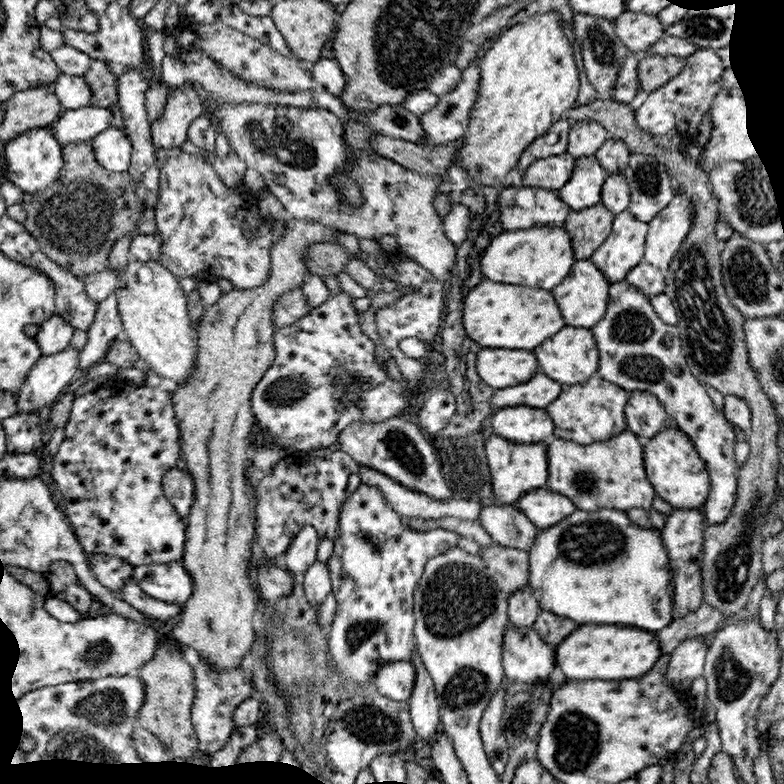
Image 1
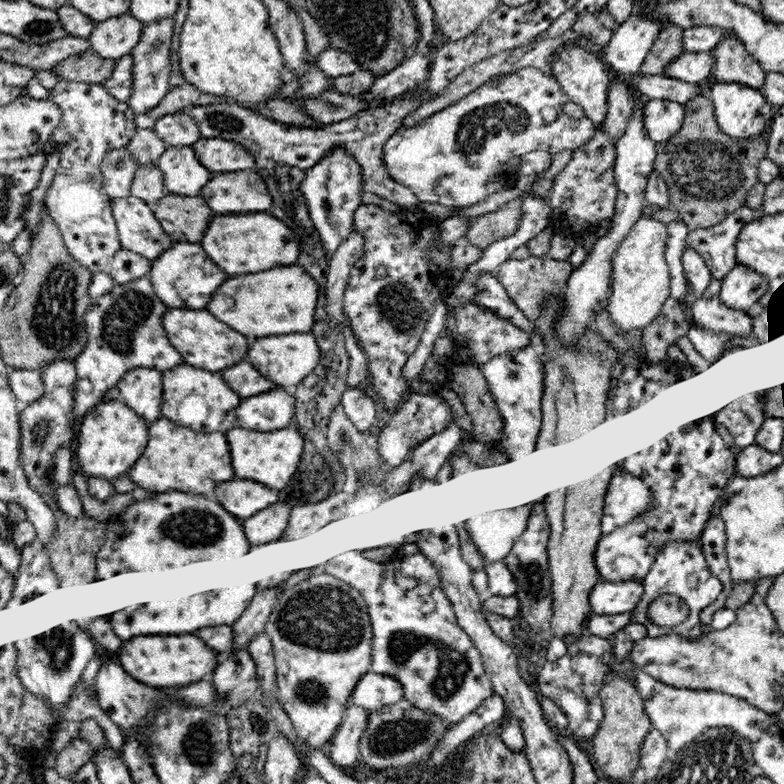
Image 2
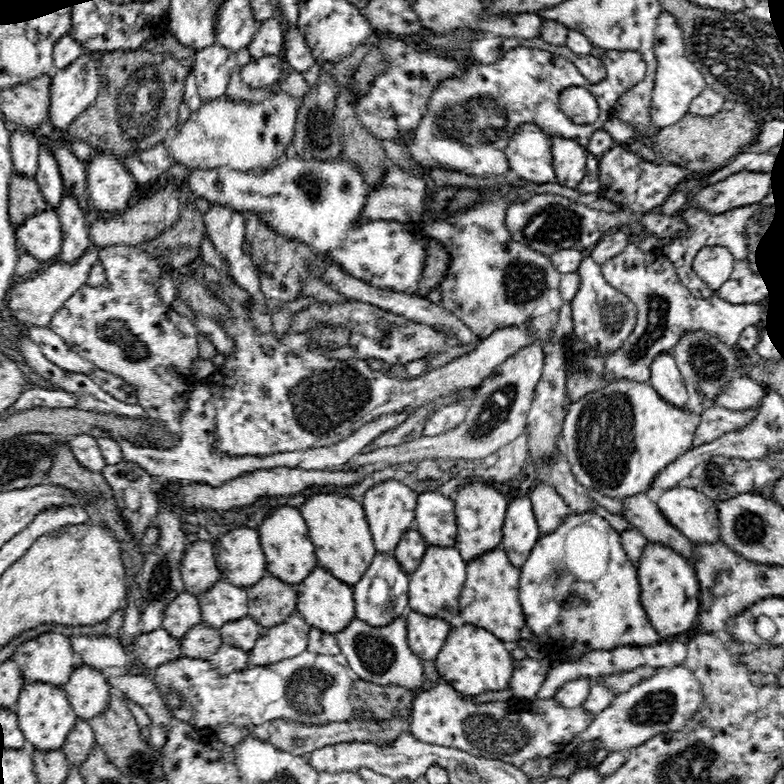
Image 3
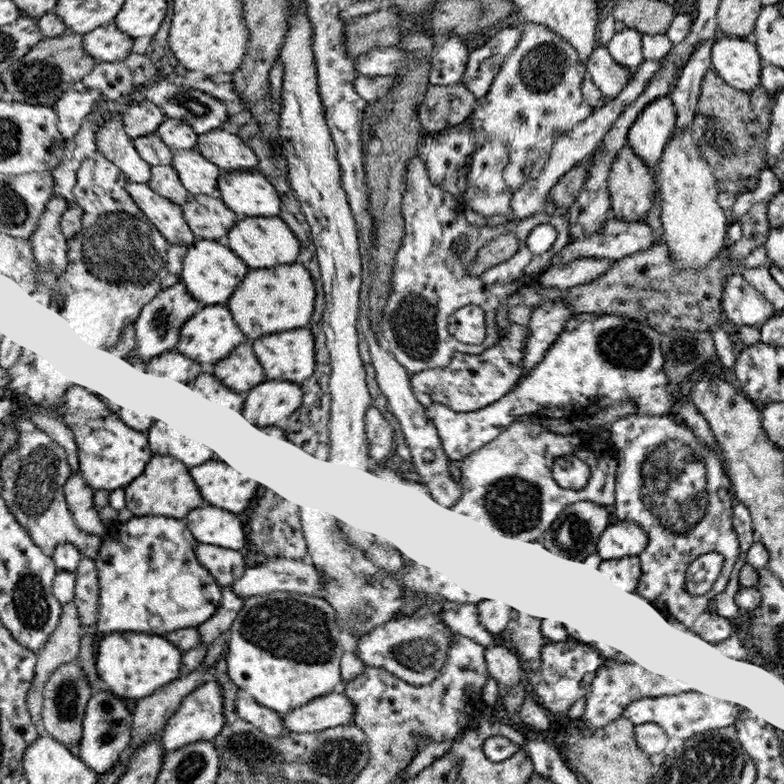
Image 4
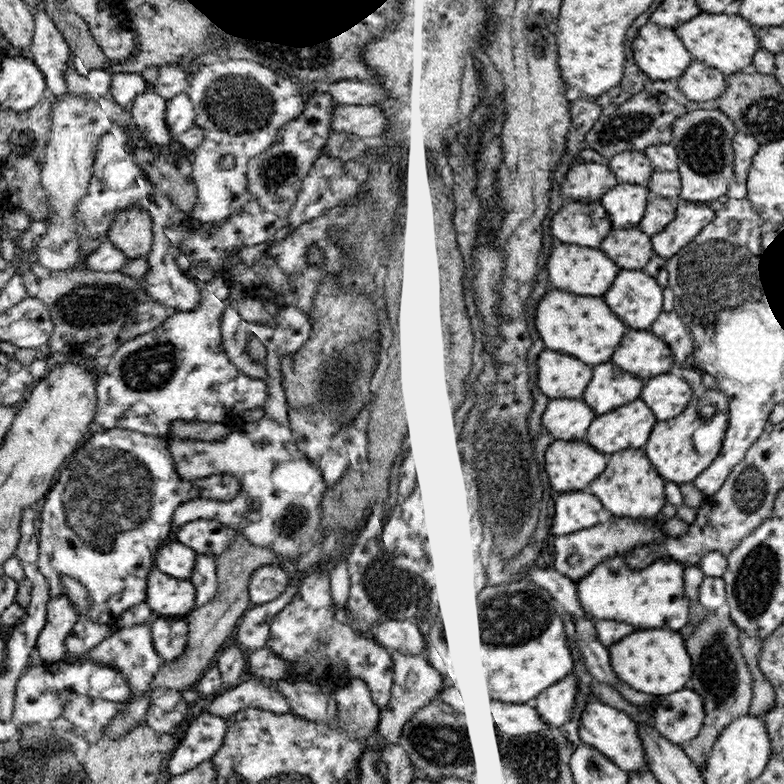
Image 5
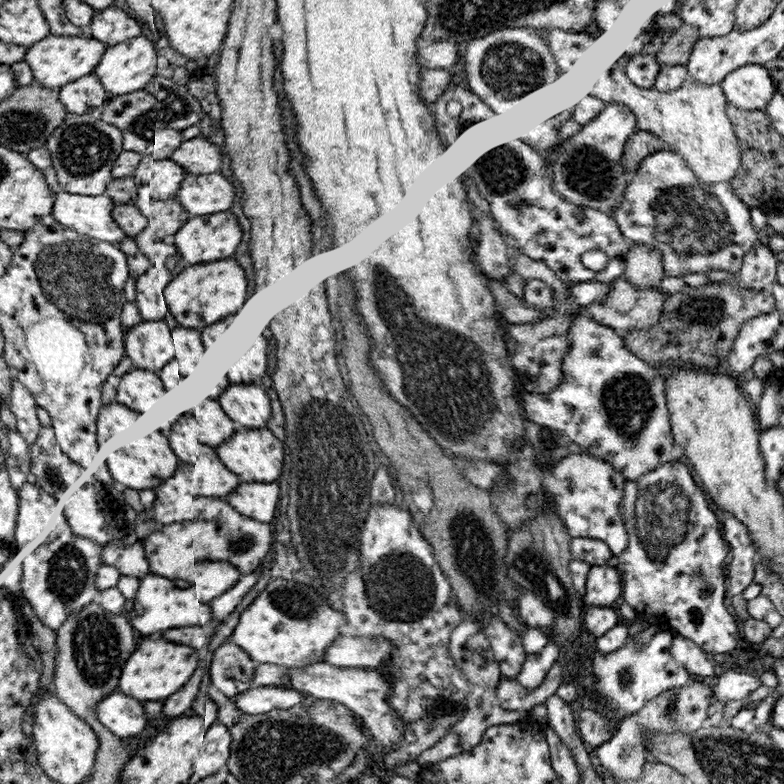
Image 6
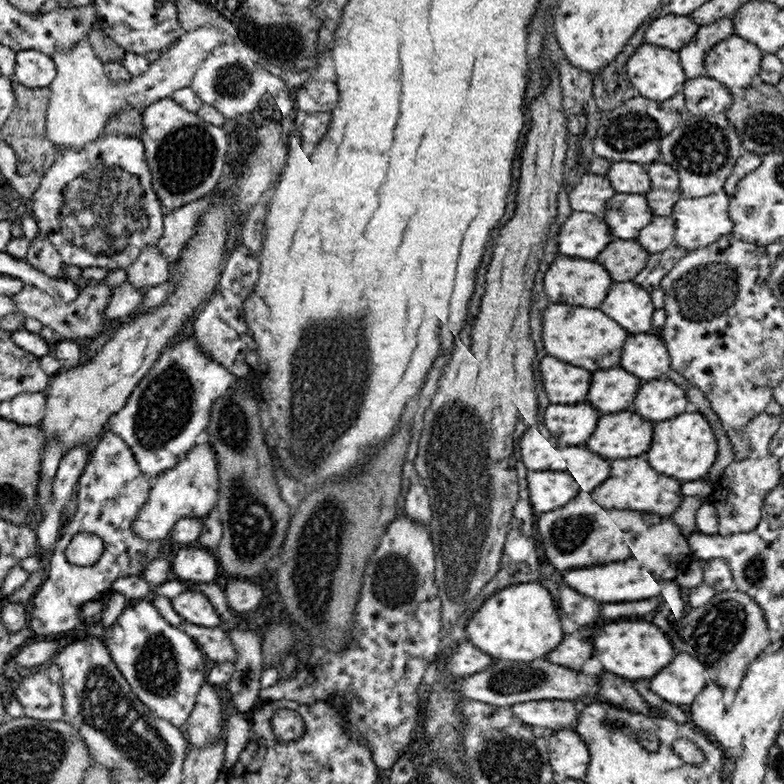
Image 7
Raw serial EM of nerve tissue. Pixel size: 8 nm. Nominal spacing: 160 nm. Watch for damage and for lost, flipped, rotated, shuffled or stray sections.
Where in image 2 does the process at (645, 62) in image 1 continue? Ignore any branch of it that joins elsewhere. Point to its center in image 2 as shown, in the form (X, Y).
(88, 67)

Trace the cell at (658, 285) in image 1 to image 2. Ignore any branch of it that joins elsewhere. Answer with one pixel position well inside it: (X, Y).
(129, 266)

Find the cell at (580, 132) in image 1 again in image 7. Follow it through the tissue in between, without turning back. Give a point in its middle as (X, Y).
(625, 177)

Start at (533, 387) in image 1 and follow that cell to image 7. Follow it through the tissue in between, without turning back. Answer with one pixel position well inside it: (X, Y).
(611, 391)

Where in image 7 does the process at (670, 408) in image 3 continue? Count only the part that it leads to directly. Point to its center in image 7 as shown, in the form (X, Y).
(521, 623)

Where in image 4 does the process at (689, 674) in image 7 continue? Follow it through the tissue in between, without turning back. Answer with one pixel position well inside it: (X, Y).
(106, 729)

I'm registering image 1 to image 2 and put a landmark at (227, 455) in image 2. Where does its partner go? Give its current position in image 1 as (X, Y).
(560, 463)

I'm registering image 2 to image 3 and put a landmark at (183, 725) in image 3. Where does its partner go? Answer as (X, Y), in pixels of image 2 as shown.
(61, 125)

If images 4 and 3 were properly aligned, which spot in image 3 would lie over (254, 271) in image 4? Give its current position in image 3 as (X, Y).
(320, 568)

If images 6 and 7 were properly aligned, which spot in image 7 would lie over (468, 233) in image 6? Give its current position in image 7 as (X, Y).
(297, 213)

